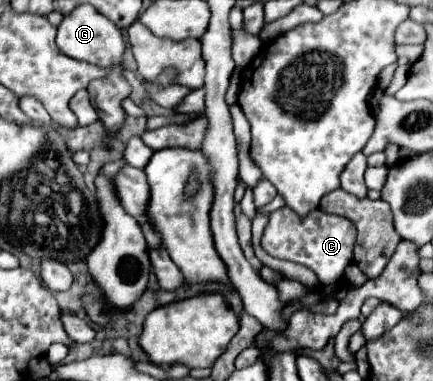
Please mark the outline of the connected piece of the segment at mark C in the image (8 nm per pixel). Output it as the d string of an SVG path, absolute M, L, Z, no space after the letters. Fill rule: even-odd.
M282 207L270 215L270 223L264 229L260 247L272 257L310 267L316 273L320 285L338 285L344 279L344 269L352 263L354 239L356 227L344 217L328 215L320 209L300 217L292 209Z

